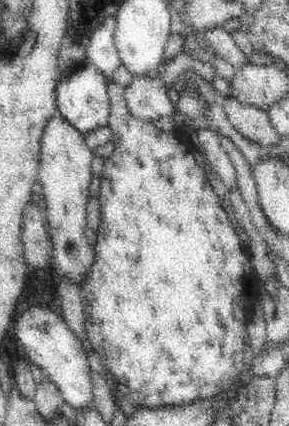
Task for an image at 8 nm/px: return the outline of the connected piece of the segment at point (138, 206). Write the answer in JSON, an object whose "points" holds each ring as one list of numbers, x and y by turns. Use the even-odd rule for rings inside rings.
{"points":[[110,81,108,86,111,99,108,127,112,130,112,153,105,158,100,176,100,224,94,238,93,265,81,282,80,297,85,317,86,333,103,367,115,375,117,381,129,390,132,405,144,408,159,408,182,403,194,403,196,399,208,399,224,387,230,386,244,369,244,352,248,345,247,323,251,303,261,290,253,269,248,250,241,244,239,235,222,209,222,197,208,184,202,167,196,163,194,155,184,147,174,131,164,133,158,122,140,119,128,111,125,87]]}

